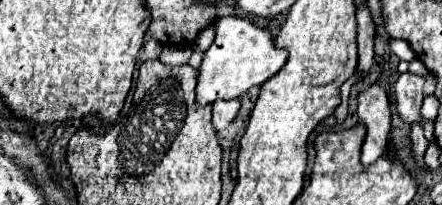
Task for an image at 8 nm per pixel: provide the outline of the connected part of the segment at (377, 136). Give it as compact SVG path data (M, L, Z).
M370 86L359 94L357 113L365 123L366 136L362 145L361 162L364 167L374 164L388 146L391 131L391 110L384 88Z

